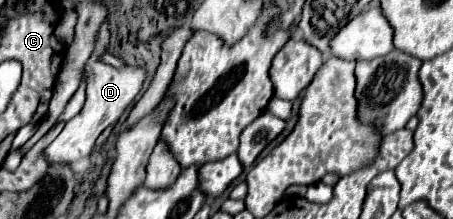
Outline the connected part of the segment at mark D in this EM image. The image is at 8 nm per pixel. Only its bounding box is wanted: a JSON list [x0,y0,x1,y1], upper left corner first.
[44,22,144,166]

